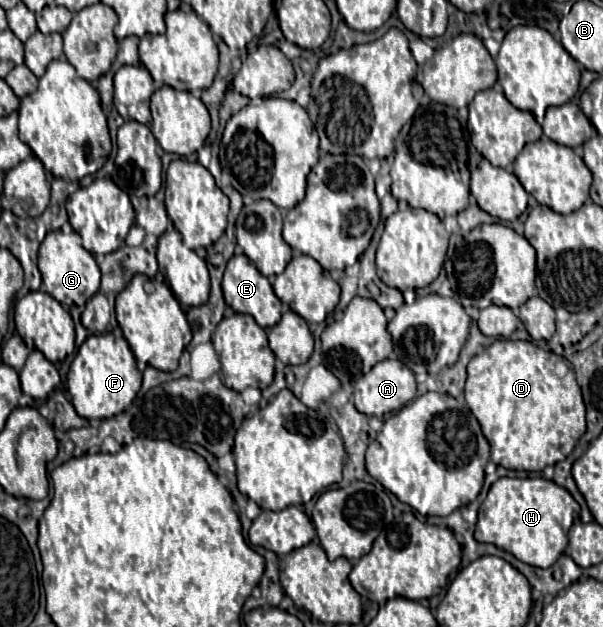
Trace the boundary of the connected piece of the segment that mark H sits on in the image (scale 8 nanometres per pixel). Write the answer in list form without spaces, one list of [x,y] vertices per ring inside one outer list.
[[[502,477],[490,487],[486,501],[478,509],[474,539],[480,543],[492,543],[512,553],[522,563],[546,569],[556,563],[556,559],[564,553],[568,545],[568,531],[574,522],[574,508],[580,508],[579,504],[566,489],[558,487],[554,481],[548,481],[544,477],[526,477],[526,479]]]

